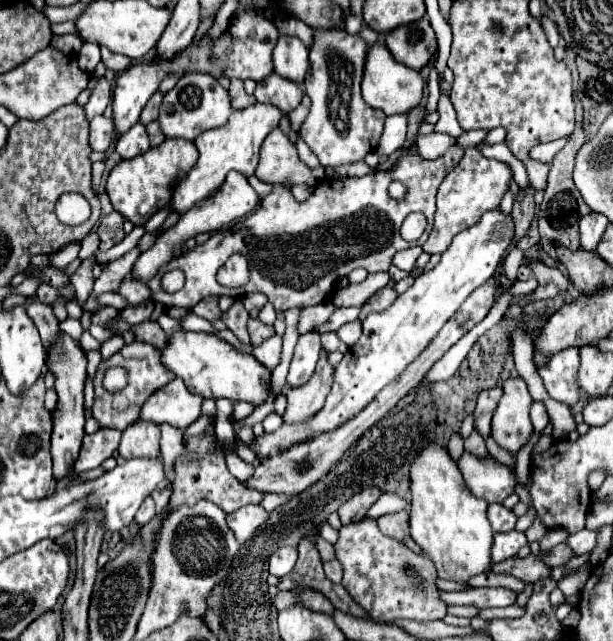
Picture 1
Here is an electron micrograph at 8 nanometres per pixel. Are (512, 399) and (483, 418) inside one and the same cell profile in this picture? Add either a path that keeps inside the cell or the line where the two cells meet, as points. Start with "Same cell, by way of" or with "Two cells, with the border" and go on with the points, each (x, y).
Two cells, with the border (491, 435), (492, 417), (494, 416), (498, 403), (500, 402), (500, 399), (503, 395), (503, 389), (501, 387)

